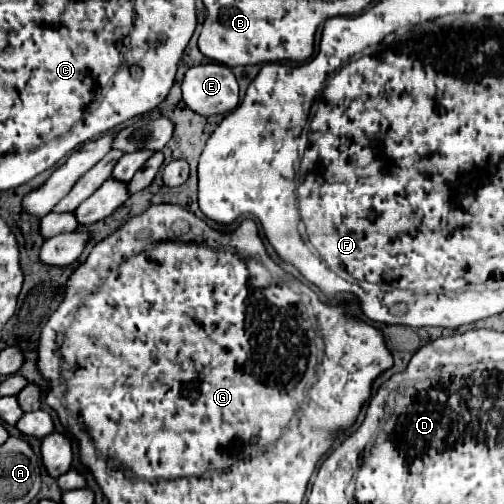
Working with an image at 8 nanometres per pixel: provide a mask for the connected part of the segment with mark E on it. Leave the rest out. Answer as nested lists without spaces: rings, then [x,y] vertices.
[[[203,63],[185,73],[183,99],[199,115],[229,113],[239,103],[239,85],[229,67]]]

